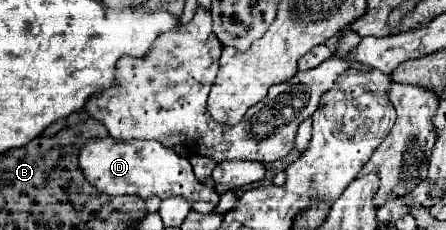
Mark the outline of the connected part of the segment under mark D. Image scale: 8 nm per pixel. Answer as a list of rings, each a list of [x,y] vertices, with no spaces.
[[[110,136],[102,140],[92,140],[80,152],[80,168],[88,182],[92,182],[92,186],[104,190],[110,196],[134,194],[144,200],[150,196],[160,196],[162,200],[170,196],[182,196],[188,202],[204,200],[212,204],[218,204],[220,200],[214,188],[208,188],[196,180],[192,166],[184,156],[178,156],[174,148],[166,148],[156,140],[124,142]]]

